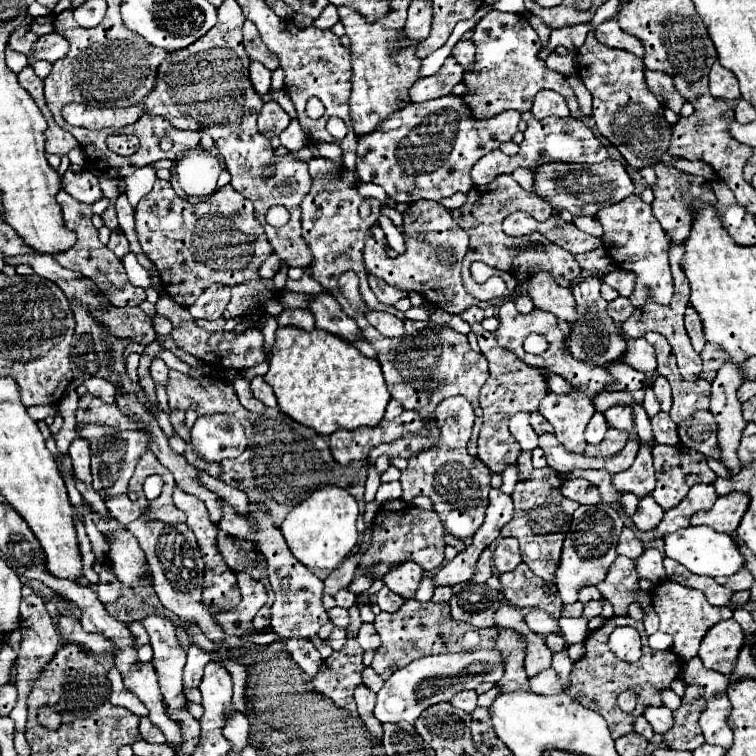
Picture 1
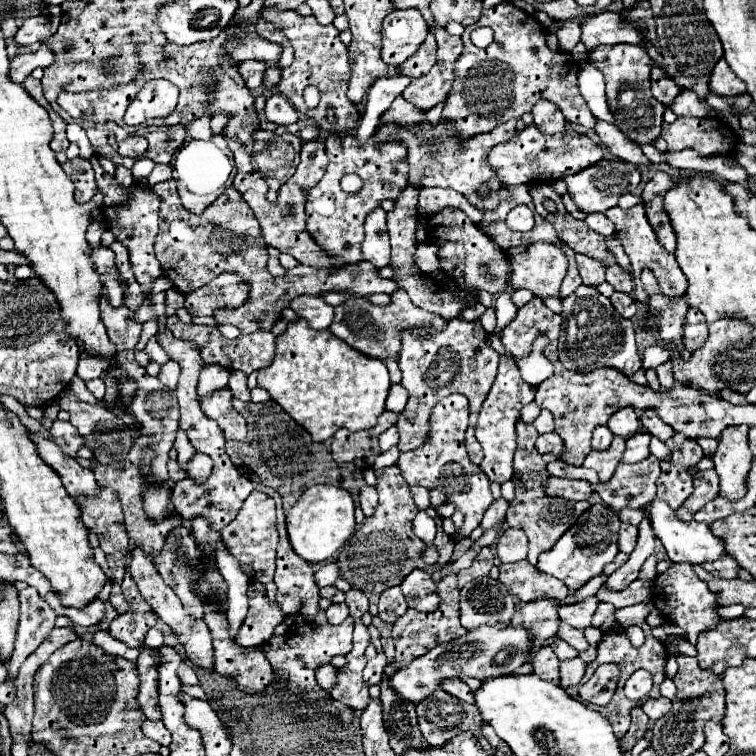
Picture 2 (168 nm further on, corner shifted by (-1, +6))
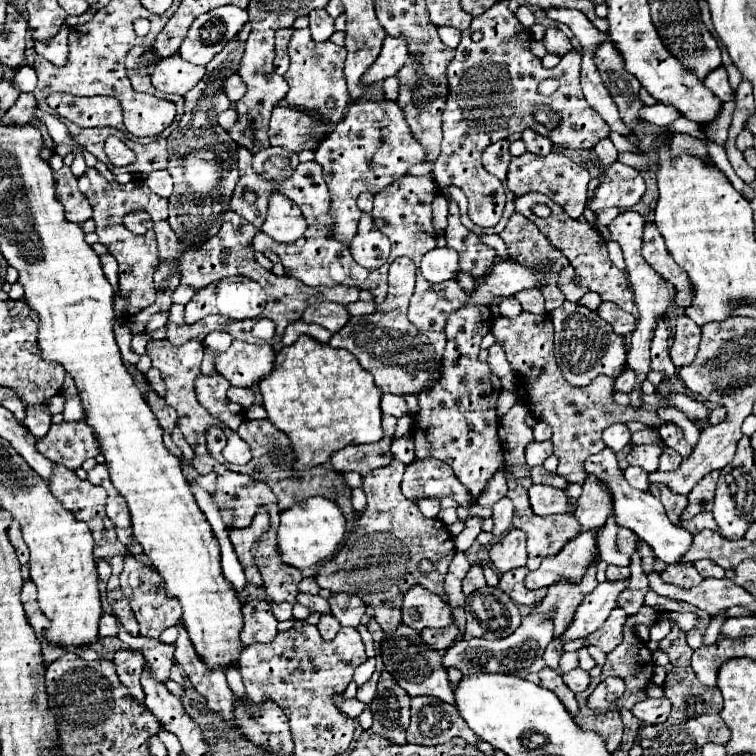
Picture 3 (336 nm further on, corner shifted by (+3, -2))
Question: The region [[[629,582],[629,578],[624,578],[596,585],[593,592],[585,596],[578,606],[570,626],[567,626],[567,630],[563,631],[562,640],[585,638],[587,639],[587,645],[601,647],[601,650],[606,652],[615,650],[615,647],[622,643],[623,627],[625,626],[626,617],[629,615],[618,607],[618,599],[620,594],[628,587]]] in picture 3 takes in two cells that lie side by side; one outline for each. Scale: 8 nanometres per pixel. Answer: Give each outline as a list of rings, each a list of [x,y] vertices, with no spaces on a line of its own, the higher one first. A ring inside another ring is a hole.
[[[624,578],[596,585],[593,592],[585,596],[578,606],[570,626],[563,631],[562,640],[587,639],[587,636],[604,625],[610,612],[618,607],[619,596],[626,590],[629,582],[629,578]]]
[[[614,608],[604,625],[587,636],[587,645],[601,647],[601,650],[606,652],[615,650],[615,647],[622,643],[623,627],[628,615],[622,608]]]

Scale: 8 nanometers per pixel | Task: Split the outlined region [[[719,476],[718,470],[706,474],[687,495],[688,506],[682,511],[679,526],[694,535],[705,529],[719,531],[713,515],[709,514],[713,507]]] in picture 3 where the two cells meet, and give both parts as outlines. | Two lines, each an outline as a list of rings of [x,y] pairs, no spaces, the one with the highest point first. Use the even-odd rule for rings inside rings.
[[[713,470],[713,472],[706,474],[702,480],[694,485],[692,491],[687,495],[688,506],[682,511],[681,521],[691,520],[691,518],[701,514],[701,512],[710,513],[713,507],[719,476],[720,472]]]
[[[701,512],[691,520],[687,520],[686,522],[680,521],[679,526],[686,528],[692,534],[699,534],[702,530],[713,530],[719,531],[719,526],[717,522],[714,521],[713,515],[709,514],[708,512]]]

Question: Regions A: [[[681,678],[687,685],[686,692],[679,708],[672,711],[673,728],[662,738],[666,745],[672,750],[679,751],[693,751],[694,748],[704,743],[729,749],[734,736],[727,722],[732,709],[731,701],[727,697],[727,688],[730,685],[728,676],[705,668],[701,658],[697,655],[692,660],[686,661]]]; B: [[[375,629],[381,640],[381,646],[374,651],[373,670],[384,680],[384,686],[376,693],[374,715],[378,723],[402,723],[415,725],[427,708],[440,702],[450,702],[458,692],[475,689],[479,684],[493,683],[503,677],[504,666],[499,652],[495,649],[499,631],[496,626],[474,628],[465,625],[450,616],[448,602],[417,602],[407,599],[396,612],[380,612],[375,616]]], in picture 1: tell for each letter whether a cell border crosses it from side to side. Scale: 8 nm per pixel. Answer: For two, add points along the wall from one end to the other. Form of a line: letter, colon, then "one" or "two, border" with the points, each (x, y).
A: two, border (687, 685), (696, 684), (701, 688), (705, 707), (698, 715), (697, 720), (705, 742)
B: two, border (494, 649), (482, 648), (472, 651), (425, 655), (399, 667), (384, 681)

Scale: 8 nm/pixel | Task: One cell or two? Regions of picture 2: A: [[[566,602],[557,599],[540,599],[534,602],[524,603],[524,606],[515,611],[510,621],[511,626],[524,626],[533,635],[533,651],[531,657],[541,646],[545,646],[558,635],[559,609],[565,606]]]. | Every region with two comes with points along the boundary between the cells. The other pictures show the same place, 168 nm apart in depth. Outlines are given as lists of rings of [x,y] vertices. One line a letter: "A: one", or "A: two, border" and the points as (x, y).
A: one

